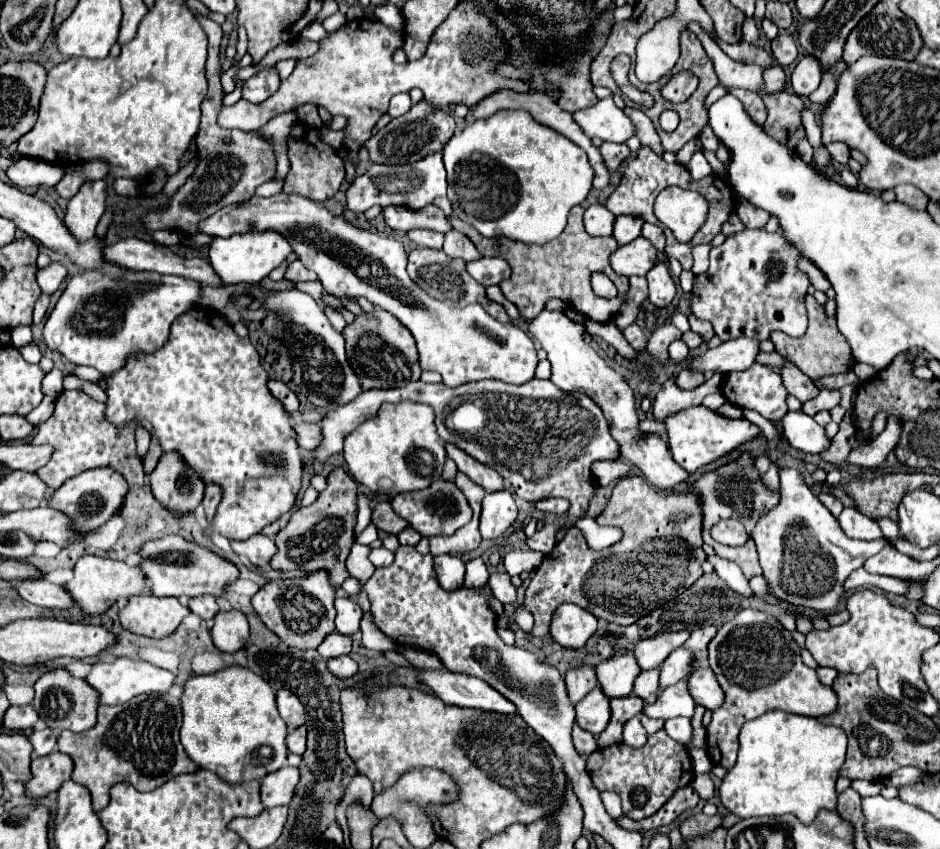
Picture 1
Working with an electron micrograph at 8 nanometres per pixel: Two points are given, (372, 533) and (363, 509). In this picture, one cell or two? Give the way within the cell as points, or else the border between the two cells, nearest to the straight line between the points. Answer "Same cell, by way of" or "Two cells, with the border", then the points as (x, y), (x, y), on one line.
Two cells, with the border (355, 539), (364, 531), (364, 528), (366, 528), (366, 526), (369, 526), (371, 523)

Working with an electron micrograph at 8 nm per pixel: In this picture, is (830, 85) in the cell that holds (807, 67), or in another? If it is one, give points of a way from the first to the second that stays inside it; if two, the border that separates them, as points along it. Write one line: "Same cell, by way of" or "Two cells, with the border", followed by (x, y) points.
Two cells, with the border (808, 97), (810, 94), (813, 94), (816, 91), (816, 88), (818, 88), (818, 86), (820, 85), (823, 73)

